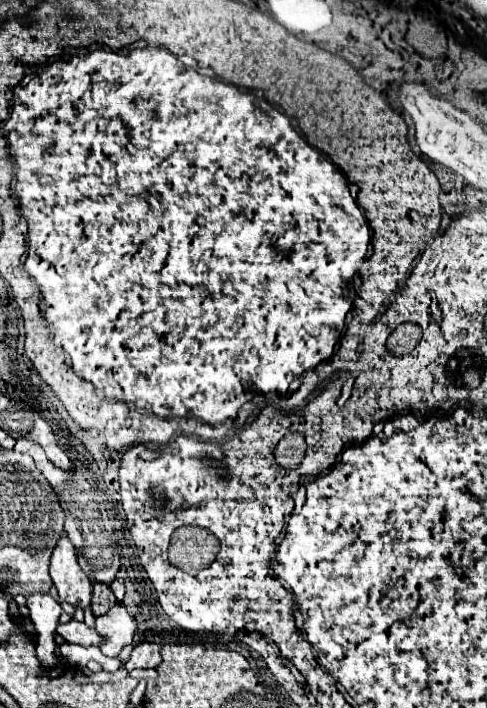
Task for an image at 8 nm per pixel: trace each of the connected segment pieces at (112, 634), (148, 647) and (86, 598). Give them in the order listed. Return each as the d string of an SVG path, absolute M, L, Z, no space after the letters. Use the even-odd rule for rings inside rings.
M116 604L114 608L110 608L108 614L98 616L96 628L100 634L106 636L106 642L100 646L102 654L106 656L118 656L124 646L132 644L132 636L136 630L132 616L122 604Z
M140 642L134 646L130 660L124 664L124 668L130 672L134 668L156 668L162 662L160 658L160 646L152 642Z
M60 538L52 552L50 576L62 600L72 604L74 608L90 608L94 584L78 566L76 550L68 538Z

